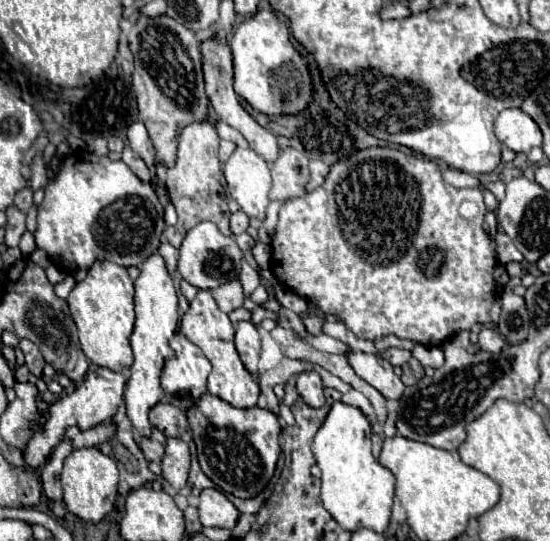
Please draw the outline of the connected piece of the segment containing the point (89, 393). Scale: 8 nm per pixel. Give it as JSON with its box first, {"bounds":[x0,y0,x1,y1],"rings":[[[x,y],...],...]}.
{"bounds":[24,367,126,469],"rings":[[[98,367],[96,371],[90,371],[84,379],[84,383],[68,397],[64,399],[58,399],[56,403],[50,405],[50,419],[46,421],[46,427],[40,429],[36,427],[34,431],[34,437],[30,439],[26,451],[24,451],[24,457],[26,457],[26,463],[36,469],[40,467],[46,457],[50,455],[52,447],[56,447],[64,435],[64,431],[70,427],[70,425],[78,425],[80,429],[90,429],[98,423],[104,423],[106,419],[114,417],[116,415],[116,409],[120,407],[122,403],[122,393],[124,393],[124,387],[126,387],[126,377],[122,373],[116,373],[116,371],[110,371],[110,369],[104,369],[104,367]]]}

